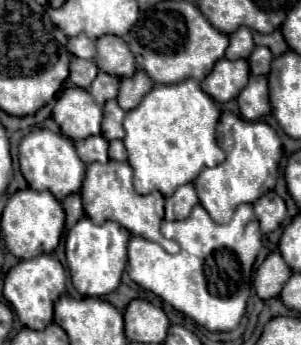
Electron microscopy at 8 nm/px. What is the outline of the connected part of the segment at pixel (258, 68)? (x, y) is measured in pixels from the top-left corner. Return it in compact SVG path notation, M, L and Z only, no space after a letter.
M256 46L254 52L252 52L250 58L248 58L250 72L252 72L252 74L268 74L268 72L270 72L270 66L272 66L272 60L274 60L274 56L272 56L270 48L266 48L266 46Z

